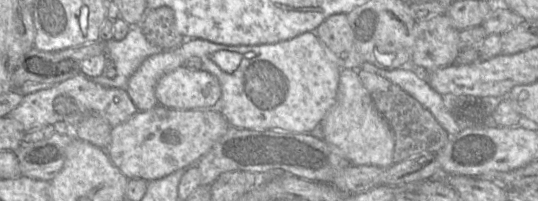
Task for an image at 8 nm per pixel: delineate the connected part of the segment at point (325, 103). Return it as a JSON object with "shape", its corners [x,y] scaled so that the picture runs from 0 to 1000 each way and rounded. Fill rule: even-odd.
{"shape":[[[569,159],[532,204],[470,229],[428,229],[355,189],[346,194],[325,244],[288,264],[264,308],[234,423],[234,453],[257,552],[290,532],[294,502],[288,438],[296,393],[338,328],[359,279],[374,294],[377,348],[403,383],[411,428],[411,483],[403,537],[431,632],[476,652],[524,642],[541,662],[576,662],[589,622],[597,622],[625,512],[634,343],[619,308],[587,164]]]}

